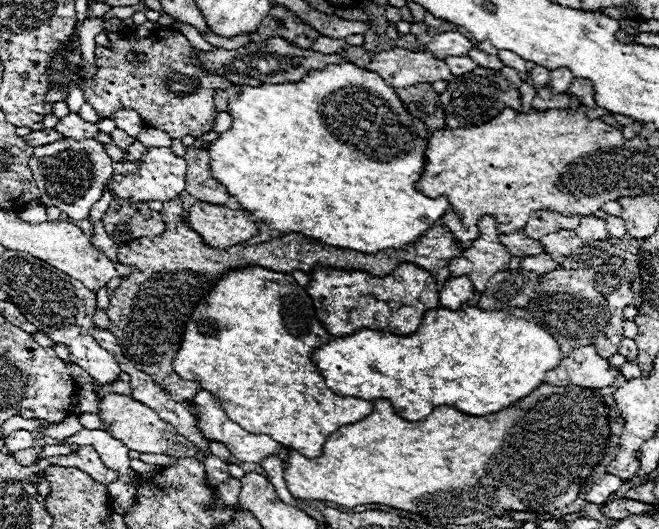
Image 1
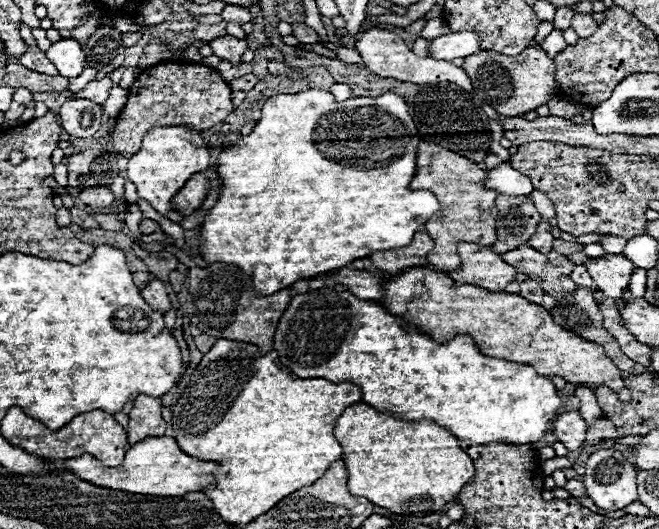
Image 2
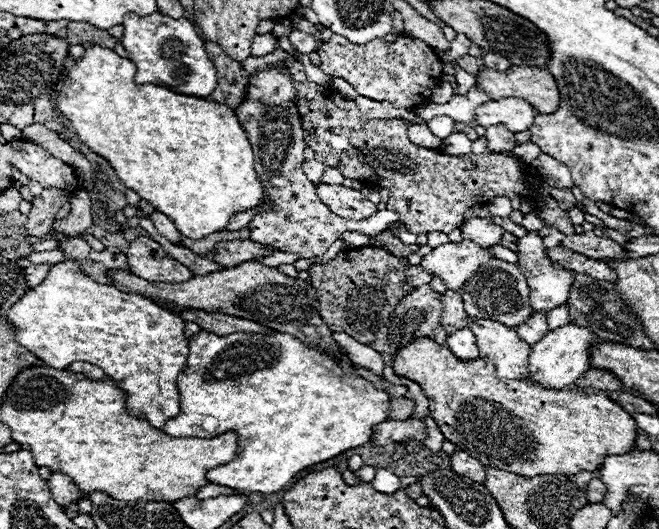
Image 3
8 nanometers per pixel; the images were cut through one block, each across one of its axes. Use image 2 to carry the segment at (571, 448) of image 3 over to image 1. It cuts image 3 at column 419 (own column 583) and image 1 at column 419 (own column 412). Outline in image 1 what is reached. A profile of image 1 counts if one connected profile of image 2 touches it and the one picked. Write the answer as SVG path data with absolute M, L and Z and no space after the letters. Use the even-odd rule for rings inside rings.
M414 264L398 266L394 270L394 274L388 274L388 276L372 276L372 274L364 274L360 270L336 270L336 268L318 266L318 270L310 274L310 284L306 286L306 290L314 300L318 320L328 330L328 334L332 334L334 338L350 336L360 328L388 330L396 336L410 336L418 330L426 310L440 306L438 304L440 284L426 270L422 270L420 266L414 266Z

